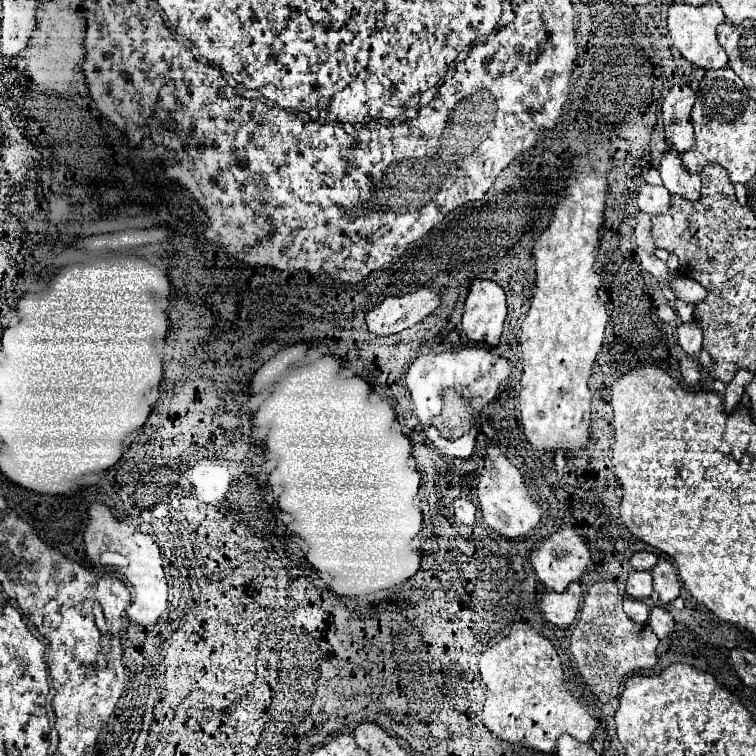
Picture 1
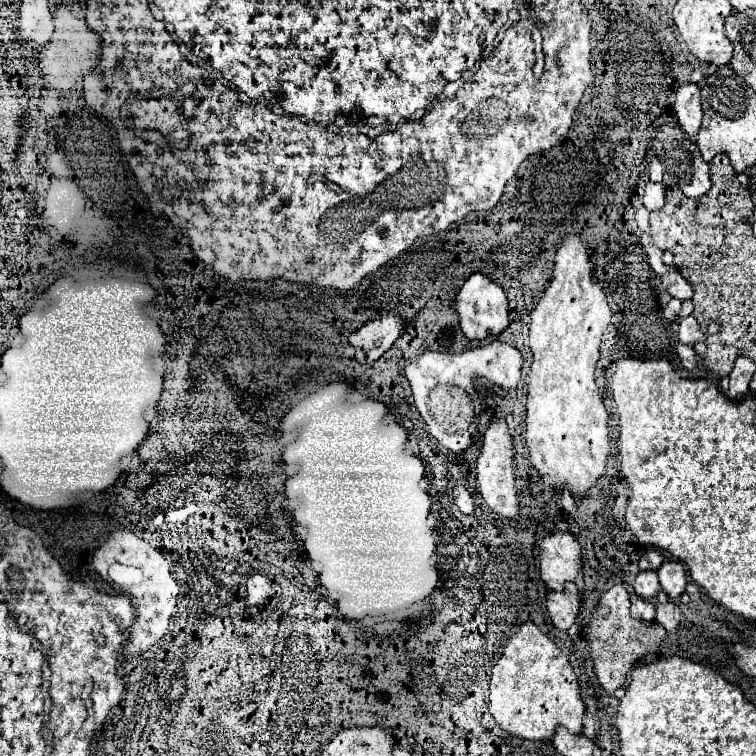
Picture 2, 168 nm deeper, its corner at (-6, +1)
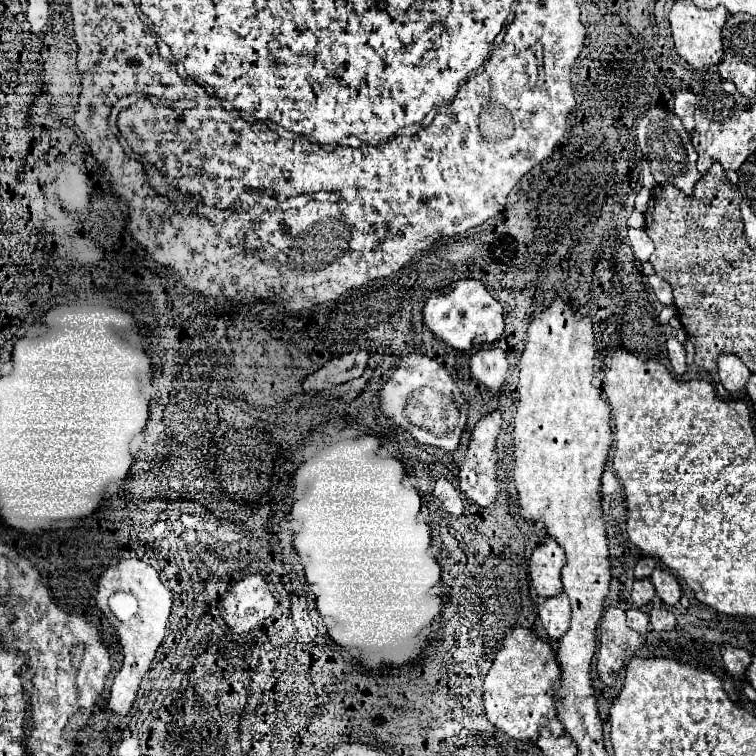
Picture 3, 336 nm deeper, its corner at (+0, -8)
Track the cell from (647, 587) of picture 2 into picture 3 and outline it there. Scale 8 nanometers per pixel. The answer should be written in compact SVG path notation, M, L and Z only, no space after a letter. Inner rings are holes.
M642 578L642 580L636 580L634 582L634 588L632 588L632 600L636 606L646 606L648 602L652 602L656 590L652 586L652 582L648 578Z

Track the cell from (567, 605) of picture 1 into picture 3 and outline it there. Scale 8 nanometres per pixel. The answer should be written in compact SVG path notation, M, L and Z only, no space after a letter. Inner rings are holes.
M562 592L558 596L546 598L538 606L538 616L540 616L548 636L552 640L558 640L568 630L568 622L570 622L570 600L568 600L568 596Z

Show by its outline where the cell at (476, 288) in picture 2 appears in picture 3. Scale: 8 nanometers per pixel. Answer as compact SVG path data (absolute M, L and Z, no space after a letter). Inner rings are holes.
M458 280L444 292L436 292L426 298L422 308L422 318L426 328L446 346L454 350L470 350L476 340L494 342L504 332L502 304L490 296L480 280Z

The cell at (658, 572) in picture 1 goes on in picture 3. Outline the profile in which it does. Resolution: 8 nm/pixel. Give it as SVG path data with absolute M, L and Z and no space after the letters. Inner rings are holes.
M656 568L652 572L650 580L652 580L652 584L654 584L654 588L656 588L656 592L664 604L674 606L680 600L680 584L678 584L674 574L670 574L664 568Z

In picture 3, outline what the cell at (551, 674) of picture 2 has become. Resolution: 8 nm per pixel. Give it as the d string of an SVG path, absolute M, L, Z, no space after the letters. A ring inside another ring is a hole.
M514 628L500 656L492 658L492 724L500 724L500 730L510 738L532 742L538 738L540 726L546 726L550 732L564 732L564 726L556 718L556 702L552 700L552 684L560 680L552 646L528 628Z

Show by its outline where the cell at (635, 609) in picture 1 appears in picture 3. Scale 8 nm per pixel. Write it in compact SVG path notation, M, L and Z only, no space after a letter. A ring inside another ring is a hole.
M632 608L632 610L626 610L626 616L628 616L628 626L640 634L646 634L650 630L650 620L648 620L648 614L638 610L638 608Z

